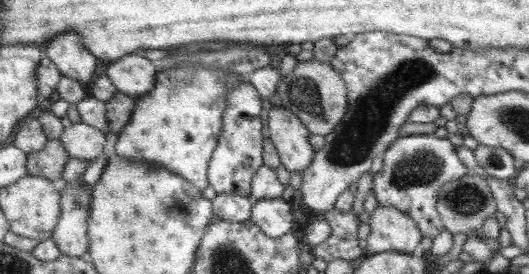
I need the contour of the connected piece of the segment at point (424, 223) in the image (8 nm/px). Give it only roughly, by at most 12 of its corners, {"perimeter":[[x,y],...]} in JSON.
{"perimeter":[[435,134],[400,137],[373,176],[381,207],[445,232],[445,184],[469,173]]}

